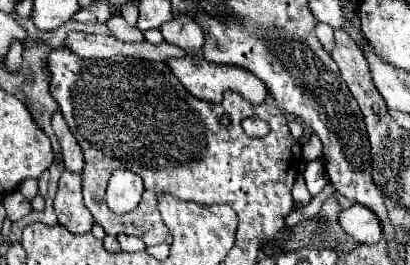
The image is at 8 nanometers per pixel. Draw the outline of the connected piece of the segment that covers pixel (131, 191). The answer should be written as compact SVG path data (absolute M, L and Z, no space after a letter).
M116 170L110 178L106 198L108 198L110 212L124 214L124 212L136 208L136 204L140 202L142 180L128 170Z

